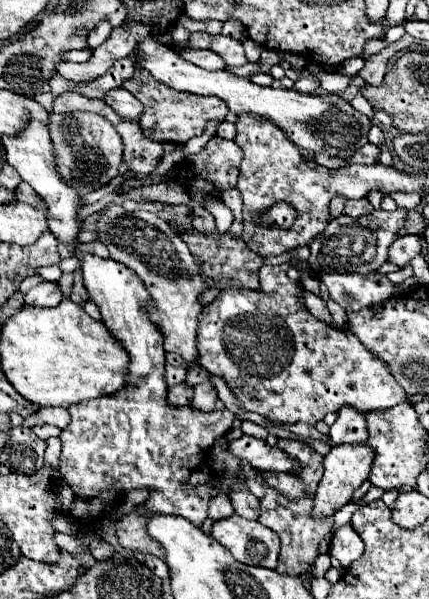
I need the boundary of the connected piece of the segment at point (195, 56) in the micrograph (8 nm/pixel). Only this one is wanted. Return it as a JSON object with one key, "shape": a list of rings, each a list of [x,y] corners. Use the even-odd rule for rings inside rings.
{"shape":[[[185,49],[181,51],[181,57],[207,69],[207,71],[219,71],[219,69],[225,69],[227,63],[221,61],[221,57],[217,57],[217,53],[213,53],[211,49]]]}

